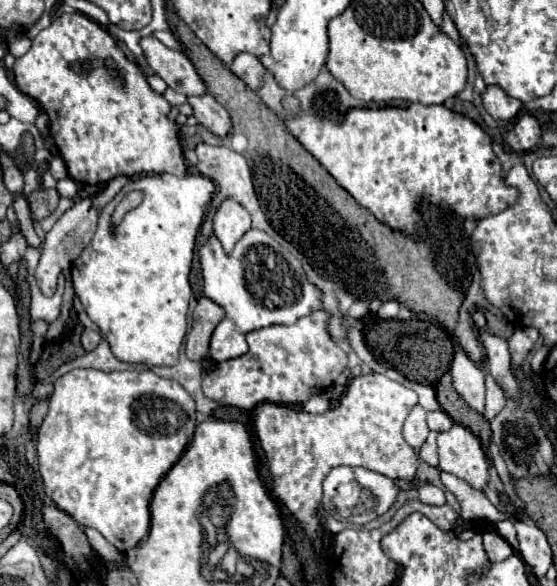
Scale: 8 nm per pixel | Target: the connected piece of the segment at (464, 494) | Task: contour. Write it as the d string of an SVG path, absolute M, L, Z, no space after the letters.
M440 473L440 479L458 497L458 501L462 505L462 519L476 519L476 517L484 517L484 519L490 519L490 521L502 521L502 519L514 521L516 519L516 517L496 509L492 505L492 501L486 497L484 491L472 489L462 479L458 479L450 473Z

